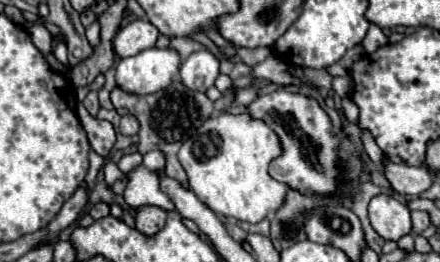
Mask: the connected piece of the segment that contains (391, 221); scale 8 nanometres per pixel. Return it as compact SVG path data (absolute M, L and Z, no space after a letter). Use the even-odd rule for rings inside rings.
M379 195L371 199L369 219L373 229L385 241L399 241L403 235L411 233L411 217L407 205L391 195Z

